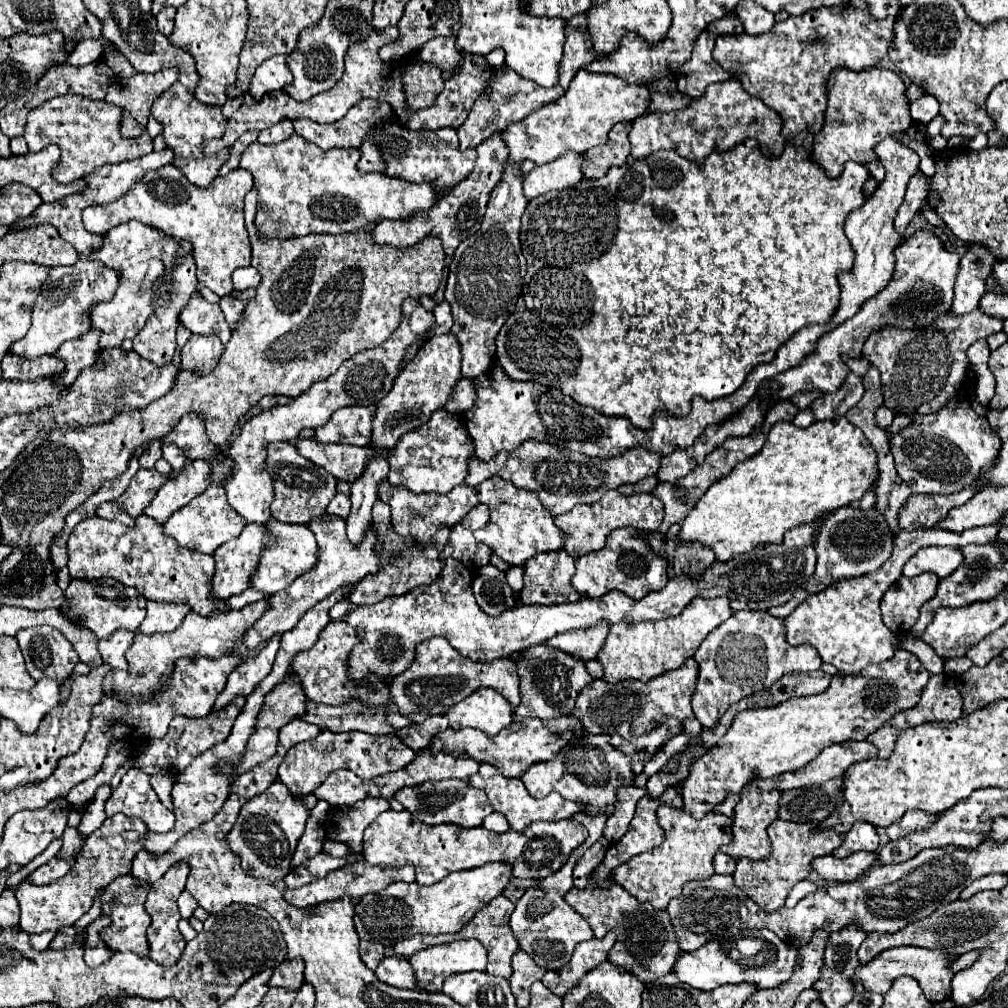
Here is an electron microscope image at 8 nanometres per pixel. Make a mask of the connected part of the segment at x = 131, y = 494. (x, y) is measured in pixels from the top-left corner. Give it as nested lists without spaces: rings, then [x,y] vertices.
[[[139,469],[133,477],[127,493],[117,501],[125,507],[125,511],[135,519],[143,509],[151,503],[153,495],[159,491],[163,483],[167,483],[169,475],[161,475],[157,469]]]

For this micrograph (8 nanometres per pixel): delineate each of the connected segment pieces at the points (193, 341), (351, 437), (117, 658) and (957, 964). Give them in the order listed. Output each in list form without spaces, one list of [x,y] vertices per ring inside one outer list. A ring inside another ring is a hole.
[[[191,335],[181,349],[181,365],[187,371],[207,375],[219,363],[223,347],[215,335]]]
[[[343,407],[331,419],[315,429],[321,443],[349,443],[365,447],[371,441],[371,421],[377,407]]]
[[[115,631],[109,639],[101,639],[99,641],[99,651],[105,663],[109,663],[113,669],[123,669],[127,667],[125,661],[125,651],[131,647],[133,639],[135,639],[137,631]]]
[[[970,951],[961,955],[954,963],[951,965],[951,971],[957,973],[965,968],[970,967],[979,957],[979,951]]]

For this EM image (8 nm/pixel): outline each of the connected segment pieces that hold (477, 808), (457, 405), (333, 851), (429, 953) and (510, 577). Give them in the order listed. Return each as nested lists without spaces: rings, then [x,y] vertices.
[[[459,779],[431,781],[431,783],[419,785],[419,787],[403,787],[403,791],[399,791],[399,795],[395,795],[395,799],[405,807],[405,811],[409,811],[411,815],[415,815],[415,819],[419,819],[421,823],[427,823],[427,825],[453,823],[453,825],[461,825],[461,827],[479,827],[483,823],[483,819],[489,813],[493,813],[493,807],[491,807],[487,795],[483,795],[483,791],[479,791]]]
[[[461,379],[451,393],[451,401],[447,403],[449,413],[463,413],[475,403],[475,383],[473,379]]]
[[[325,841],[323,851],[329,853],[329,855],[333,855],[333,857],[347,857],[347,855],[351,855],[351,851],[349,851],[347,845],[343,845],[343,843],[333,843],[333,841]]]
[[[477,939],[455,941],[423,949],[411,957],[417,985],[423,991],[437,993],[443,981],[453,973],[485,971],[487,951]]]
[[[511,567],[507,571],[507,581],[511,591],[515,591],[515,597],[519,597],[521,589],[523,589],[523,569],[521,567]]]

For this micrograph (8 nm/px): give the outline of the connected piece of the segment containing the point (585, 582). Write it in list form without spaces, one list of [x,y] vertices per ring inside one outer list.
[[[623,527],[619,531],[611,531],[603,549],[583,555],[575,561],[575,575],[571,585],[579,593],[587,593],[589,597],[601,597],[609,591],[621,591],[631,599],[641,599],[643,595],[663,589],[667,585],[667,561],[653,553],[651,545],[645,539],[643,531],[633,527]]]

